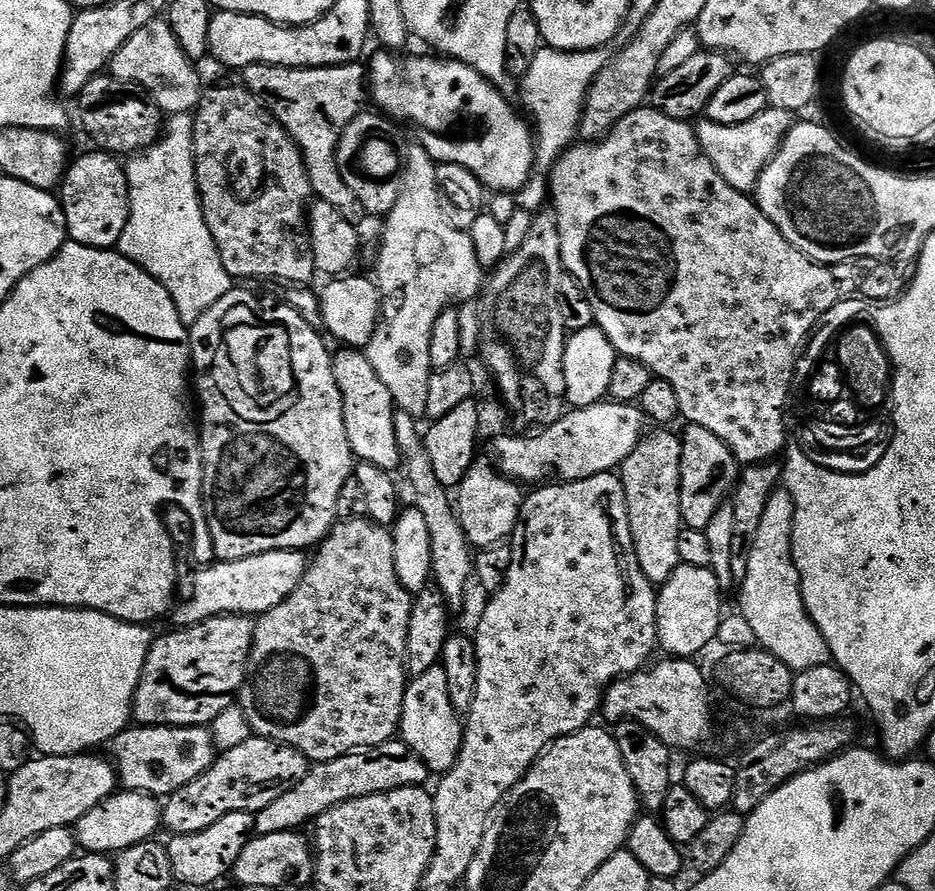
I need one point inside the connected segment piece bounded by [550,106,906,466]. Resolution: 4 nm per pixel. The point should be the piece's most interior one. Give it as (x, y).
(686, 274)

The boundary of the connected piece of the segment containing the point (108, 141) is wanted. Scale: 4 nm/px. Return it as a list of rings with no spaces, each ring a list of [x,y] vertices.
[[[104,78],[92,80],[90,86],[86,86],[86,90],[82,90],[78,97],[80,124],[88,131],[89,138],[94,142],[92,144],[105,152],[135,154],[156,143],[166,127],[166,116],[160,105],[148,98],[111,100],[108,97],[109,81],[105,80]]]

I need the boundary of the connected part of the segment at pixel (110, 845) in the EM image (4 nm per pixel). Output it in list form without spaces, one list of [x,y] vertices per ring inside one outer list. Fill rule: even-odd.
[[[117,790],[102,802],[98,802],[98,806],[94,806],[94,810],[90,810],[74,825],[76,843],[88,854],[119,854],[130,846],[138,846],[142,842],[153,839],[157,835],[155,832],[161,831],[163,819],[164,809],[157,797],[151,796],[148,792]]]

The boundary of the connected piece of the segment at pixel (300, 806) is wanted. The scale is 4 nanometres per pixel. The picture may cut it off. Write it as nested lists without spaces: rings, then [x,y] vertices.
[[[393,738],[369,748],[357,748],[355,752],[328,760],[325,764],[313,763],[305,776],[282,794],[282,798],[274,798],[270,806],[262,809],[258,814],[258,828],[260,832],[300,830],[303,824],[311,825],[324,812],[339,804],[395,788],[418,788],[427,785],[428,779],[428,767],[399,739]]]

